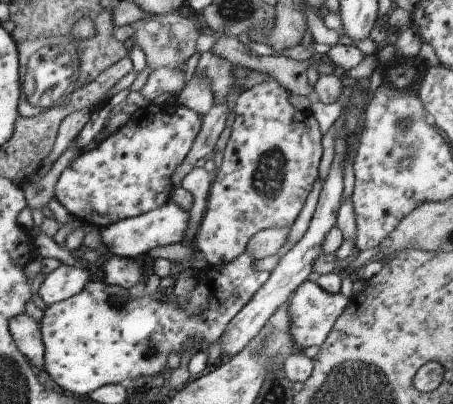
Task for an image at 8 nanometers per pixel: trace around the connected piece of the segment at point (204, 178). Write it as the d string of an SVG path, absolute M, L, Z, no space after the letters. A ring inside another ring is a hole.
M193 168L181 181L181 188L185 189L194 201L192 207L188 209L190 221L186 237L181 242L183 245L194 245L192 240L196 236L196 230L200 225L200 220L205 210L206 196L208 195L210 183L210 175L203 168Z

